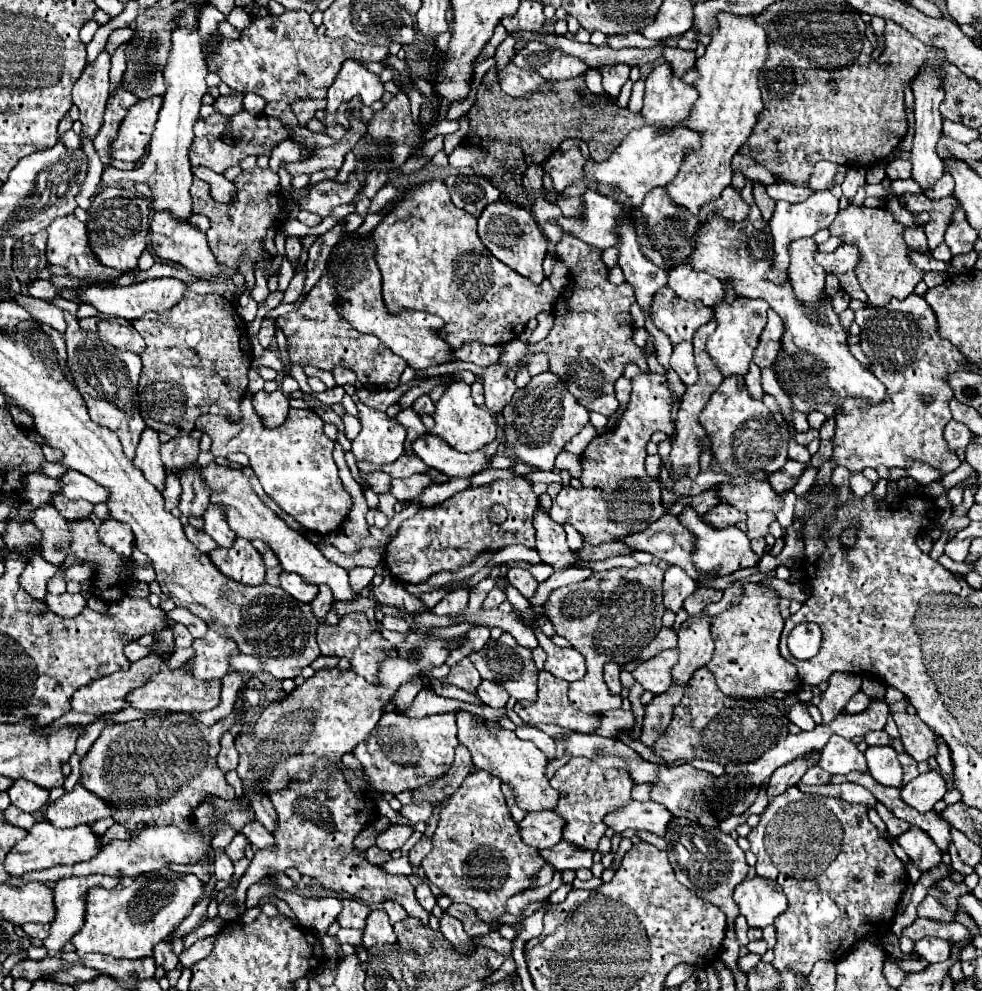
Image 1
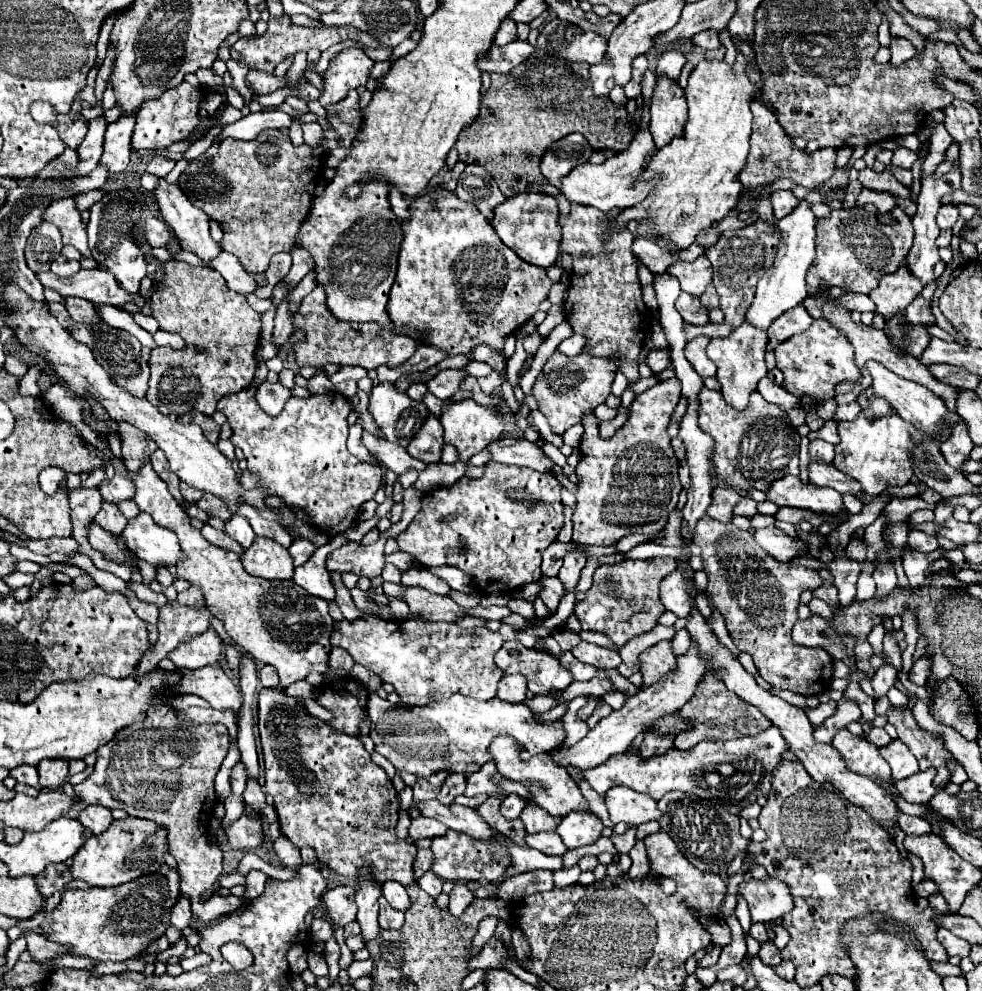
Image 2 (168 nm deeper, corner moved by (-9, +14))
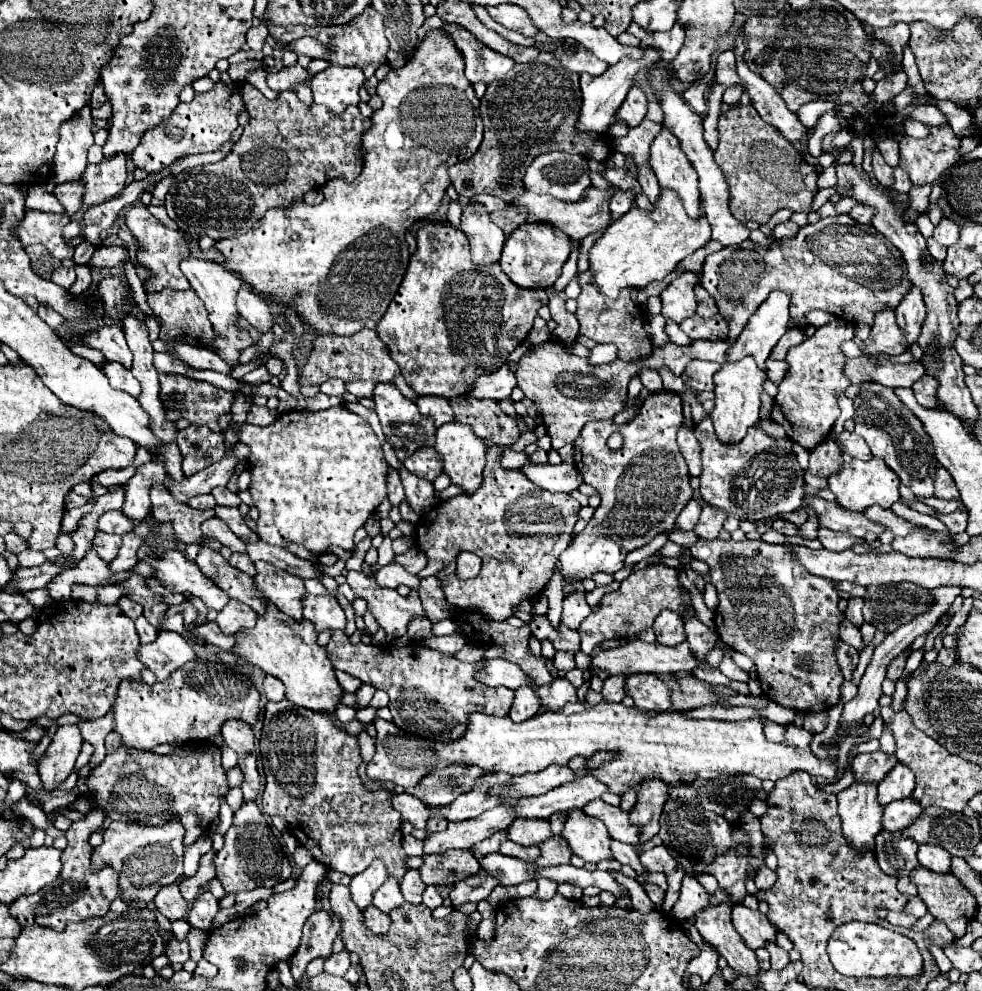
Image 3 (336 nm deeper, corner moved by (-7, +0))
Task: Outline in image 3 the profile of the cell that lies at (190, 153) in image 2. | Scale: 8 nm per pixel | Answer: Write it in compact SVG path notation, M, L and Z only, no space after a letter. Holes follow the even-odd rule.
M167 176L166 178L164 178L155 186L152 193L153 197L163 201L169 191L169 188L171 187L174 181L174 176Z

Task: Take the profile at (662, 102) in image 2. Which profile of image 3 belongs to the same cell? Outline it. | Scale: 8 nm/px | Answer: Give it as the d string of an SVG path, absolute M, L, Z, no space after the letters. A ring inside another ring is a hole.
M665 126L651 142L649 162L655 176L659 178L659 186L673 188L683 200L685 212L697 218L699 216L699 188L697 188L695 168L683 154L679 140L671 134L671 130L667 132Z

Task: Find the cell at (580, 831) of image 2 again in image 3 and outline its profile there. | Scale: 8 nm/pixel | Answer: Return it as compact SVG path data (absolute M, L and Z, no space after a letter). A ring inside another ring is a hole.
M553 836L551 840L545 840L543 844L539 844L541 848L541 856L537 862L531 864L531 868L535 866L559 866L559 864L569 864L573 858L573 850L567 844L567 840Z

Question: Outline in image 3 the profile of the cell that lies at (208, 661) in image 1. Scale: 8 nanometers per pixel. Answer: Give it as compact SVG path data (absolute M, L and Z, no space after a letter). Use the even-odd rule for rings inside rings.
M159 632L153 644L139 648L139 660L157 676L159 682L167 680L171 672L195 658L193 644L177 632Z

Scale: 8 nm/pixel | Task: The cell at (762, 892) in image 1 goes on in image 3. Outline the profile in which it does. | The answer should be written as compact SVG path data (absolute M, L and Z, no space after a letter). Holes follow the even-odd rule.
M735 904L731 918L735 930L741 934L741 938L751 950L765 946L767 940L775 940L777 934L775 928L769 924L767 916L761 914L759 910L749 910L743 904Z

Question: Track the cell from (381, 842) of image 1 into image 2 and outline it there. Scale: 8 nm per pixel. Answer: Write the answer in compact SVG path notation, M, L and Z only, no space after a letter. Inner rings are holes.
M417 816L411 822L409 828L409 836L413 840L421 840L421 838L437 838L437 836L445 836L447 826L433 820L433 818L425 818L425 816Z

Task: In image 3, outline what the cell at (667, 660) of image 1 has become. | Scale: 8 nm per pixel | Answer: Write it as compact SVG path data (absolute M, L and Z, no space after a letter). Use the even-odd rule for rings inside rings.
M631 674L627 678L627 694L641 710L663 712L671 708L671 688L657 674Z

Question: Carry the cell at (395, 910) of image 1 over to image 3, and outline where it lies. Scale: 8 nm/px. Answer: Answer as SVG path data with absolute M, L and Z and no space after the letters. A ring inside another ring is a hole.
M391 878L373 896L373 906L377 906L385 914L389 914L391 910L399 908L403 902L405 900L403 900L403 894L399 890L399 882L391 880Z

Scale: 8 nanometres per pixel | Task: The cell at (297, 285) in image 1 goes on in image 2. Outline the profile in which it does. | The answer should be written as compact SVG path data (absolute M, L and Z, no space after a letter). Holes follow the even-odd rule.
M289 296L283 300L283 304L279 306L279 310L277 310L277 314L275 314L275 328L273 328L273 338L271 338L271 342L277 346L277 348L281 348L287 340L289 340L289 336L291 336L291 330L293 328L293 324L291 324L291 320L289 320Z

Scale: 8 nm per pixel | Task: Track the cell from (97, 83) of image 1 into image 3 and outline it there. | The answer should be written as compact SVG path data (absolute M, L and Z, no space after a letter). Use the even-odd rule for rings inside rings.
M75 180L75 182L63 182L57 184L53 194L63 202L63 206L67 208L67 214L73 216L81 204L83 204L83 194L85 194L85 182L83 180Z

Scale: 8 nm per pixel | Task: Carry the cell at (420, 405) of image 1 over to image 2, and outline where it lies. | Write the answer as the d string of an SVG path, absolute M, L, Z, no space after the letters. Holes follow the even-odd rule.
M443 370L439 372L429 384L429 392L433 392L437 398L445 400L445 398L451 398L457 390L459 390L459 384L467 378L469 374L463 372L463 370Z

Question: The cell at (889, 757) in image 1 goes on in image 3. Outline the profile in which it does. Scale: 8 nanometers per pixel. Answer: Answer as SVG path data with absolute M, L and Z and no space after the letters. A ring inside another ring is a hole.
M897 762L893 770L889 770L887 776L877 784L877 790L879 790L877 800L881 804L889 804L891 800L901 800L905 796L911 796L911 792L915 790L915 776L907 766Z

